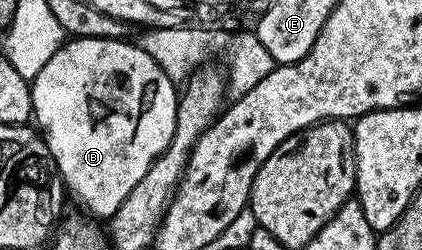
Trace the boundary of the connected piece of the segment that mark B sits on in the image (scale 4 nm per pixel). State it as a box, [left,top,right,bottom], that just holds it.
[31,38,179,218]

